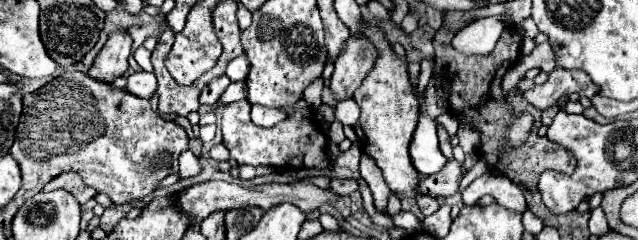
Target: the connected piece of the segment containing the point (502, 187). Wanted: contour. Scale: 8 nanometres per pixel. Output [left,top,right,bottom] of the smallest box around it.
[462,172,528,214]

